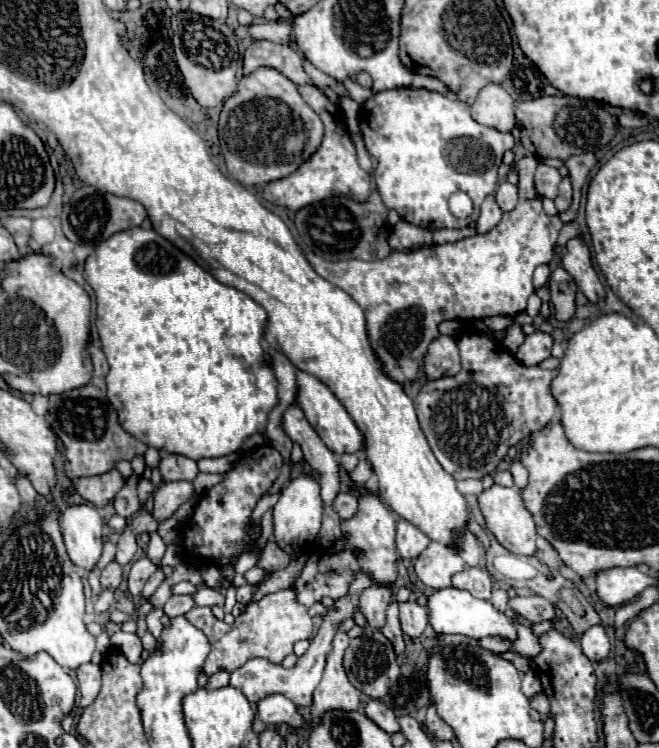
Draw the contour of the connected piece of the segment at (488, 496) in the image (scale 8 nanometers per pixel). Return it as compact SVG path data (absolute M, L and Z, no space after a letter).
M494 483L490 489L484 489L478 495L478 505L486 519L486 527L494 533L494 537L502 547L506 547L510 553L516 553L516 555L536 553L536 525L532 515L526 511L522 495L516 487L502 487Z

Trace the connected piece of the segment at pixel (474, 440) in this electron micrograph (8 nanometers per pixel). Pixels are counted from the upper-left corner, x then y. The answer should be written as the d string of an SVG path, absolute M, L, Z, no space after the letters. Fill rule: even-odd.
M464 331L456 341L462 361L460 373L428 381L416 397L416 413L444 471L456 481L482 479L498 467L512 445L554 419L558 405L550 395L550 381L556 371L520 365L500 341L476 331Z

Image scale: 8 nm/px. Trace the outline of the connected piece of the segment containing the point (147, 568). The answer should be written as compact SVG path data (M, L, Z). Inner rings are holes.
M142 557L142 559L138 559L138 561L132 563L130 575L128 575L128 589L130 589L132 597L138 597L138 595L140 595L146 579L148 579L156 569L158 569L158 567L156 567L150 559L146 559L146 557Z

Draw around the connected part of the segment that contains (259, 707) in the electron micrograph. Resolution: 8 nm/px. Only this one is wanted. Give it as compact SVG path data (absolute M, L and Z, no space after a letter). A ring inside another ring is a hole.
M268 695L264 699L260 699L256 703L256 711L258 711L258 719L266 725L290 725L294 729L304 725L302 715L298 713L296 705L292 705L292 701L288 701L284 695Z

